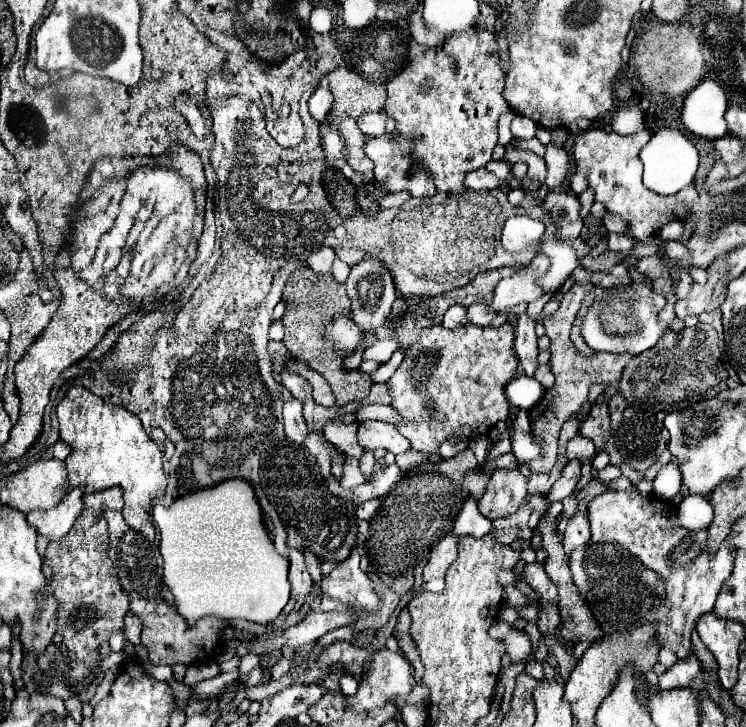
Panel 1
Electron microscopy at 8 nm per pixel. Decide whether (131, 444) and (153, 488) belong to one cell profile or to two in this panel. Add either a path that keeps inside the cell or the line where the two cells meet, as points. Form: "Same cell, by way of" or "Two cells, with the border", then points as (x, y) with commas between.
Same cell, by way of (138, 466)

